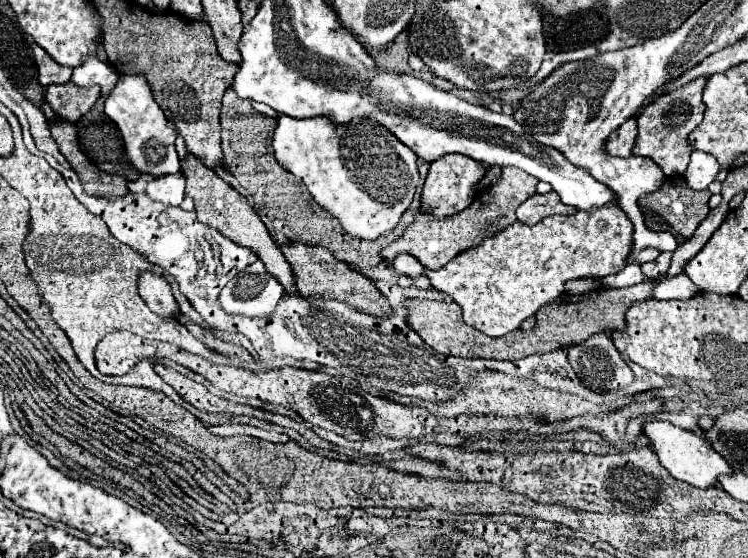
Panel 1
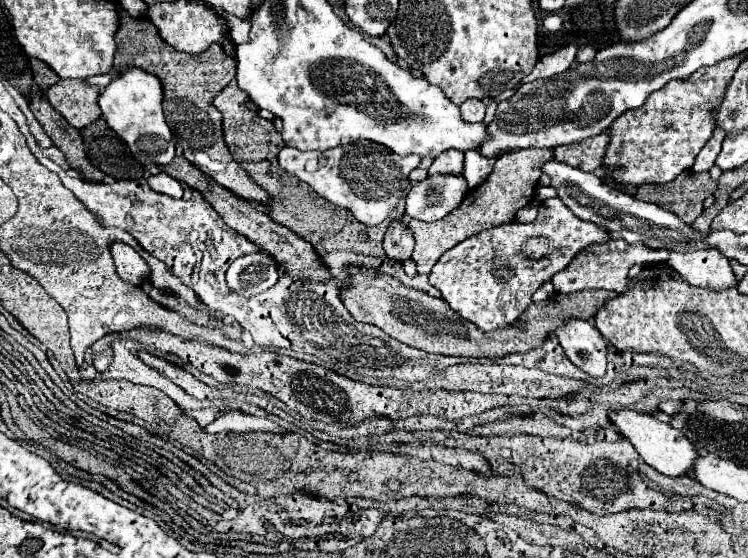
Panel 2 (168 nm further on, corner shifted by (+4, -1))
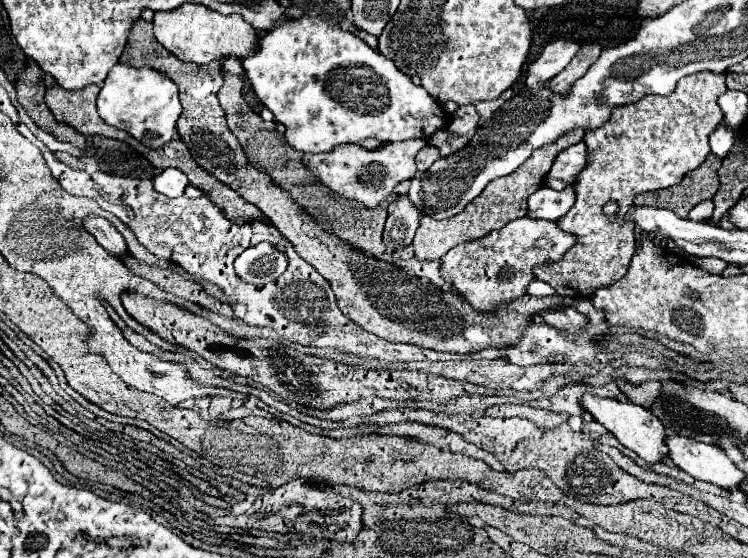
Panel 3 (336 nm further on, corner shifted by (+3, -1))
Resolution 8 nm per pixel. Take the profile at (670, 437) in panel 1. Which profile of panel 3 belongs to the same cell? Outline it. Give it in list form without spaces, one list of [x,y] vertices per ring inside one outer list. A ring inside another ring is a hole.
[[[586,394],[582,398],[584,408],[594,416],[596,422],[600,422],[608,432],[612,432],[626,448],[636,452],[644,462],[648,464],[658,464],[668,456],[668,446],[666,446],[666,428],[664,424],[646,408],[626,402],[626,400],[610,400],[610,398],[598,398]]]

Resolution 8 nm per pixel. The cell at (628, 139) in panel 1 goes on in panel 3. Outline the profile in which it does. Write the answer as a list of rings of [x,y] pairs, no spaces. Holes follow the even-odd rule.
[[[584,140],[566,148],[564,152],[560,152],[548,172],[548,178],[558,178],[558,180],[564,180],[566,184],[572,184],[576,182],[578,174],[586,168],[586,158],[588,156],[588,150],[586,150],[586,144]]]

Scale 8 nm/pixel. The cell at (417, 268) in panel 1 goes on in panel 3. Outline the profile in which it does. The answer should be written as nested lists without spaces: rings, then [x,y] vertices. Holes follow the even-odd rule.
[[[398,196],[394,202],[390,202],[388,220],[384,228],[386,252],[394,252],[410,246],[418,230],[420,218],[422,218],[420,212],[414,208],[414,204],[410,204],[406,196]]]

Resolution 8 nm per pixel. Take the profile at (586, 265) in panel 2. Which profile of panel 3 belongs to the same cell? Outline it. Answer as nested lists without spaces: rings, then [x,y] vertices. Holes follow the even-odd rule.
[[[700,72],[694,76],[688,76],[678,82],[678,88],[670,96],[644,96],[642,100],[630,104],[630,106],[618,106],[612,112],[612,118],[606,122],[606,126],[596,128],[594,132],[586,132],[584,142],[588,146],[588,164],[576,178],[576,204],[570,208],[566,216],[558,220],[562,224],[562,230],[572,232],[578,236],[578,244],[566,252],[566,256],[554,264],[544,264],[534,268],[536,278],[548,282],[560,296],[592,296],[594,290],[602,286],[610,286],[618,282],[636,252],[636,236],[634,236],[634,224],[626,224],[622,216],[632,206],[632,200],[636,194],[648,192],[648,190],[660,190],[670,188],[682,180],[682,176],[690,170],[696,170],[704,158],[710,154],[708,138],[710,134],[720,126],[722,122],[722,110],[718,106],[718,96],[726,92],[726,74],[728,72]],[[608,200],[616,200],[620,210],[616,220],[610,220],[602,214],[602,204]]]

